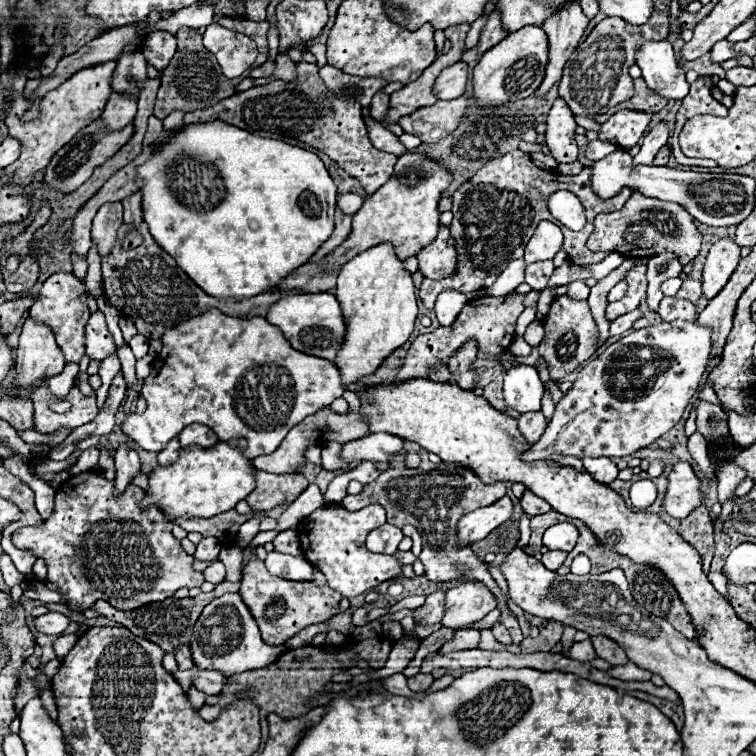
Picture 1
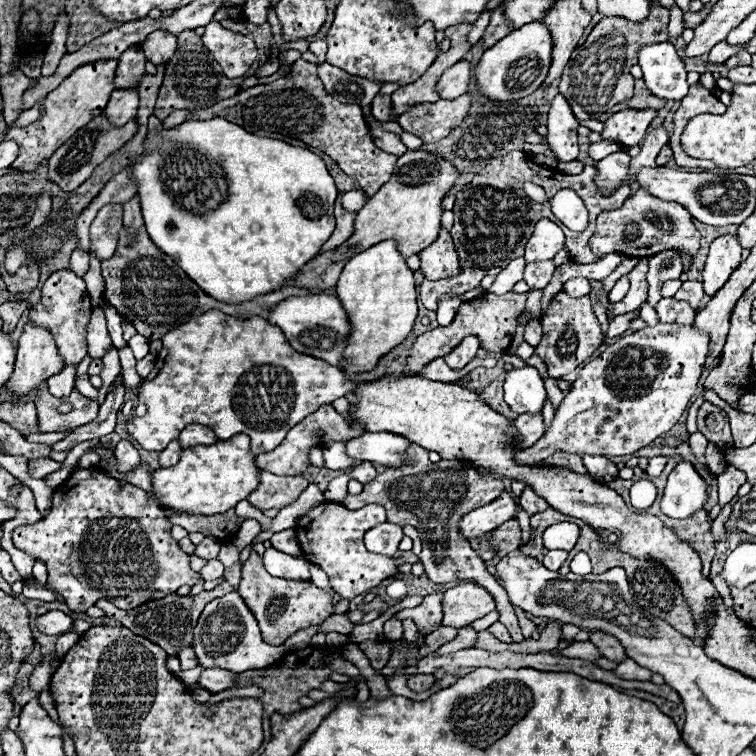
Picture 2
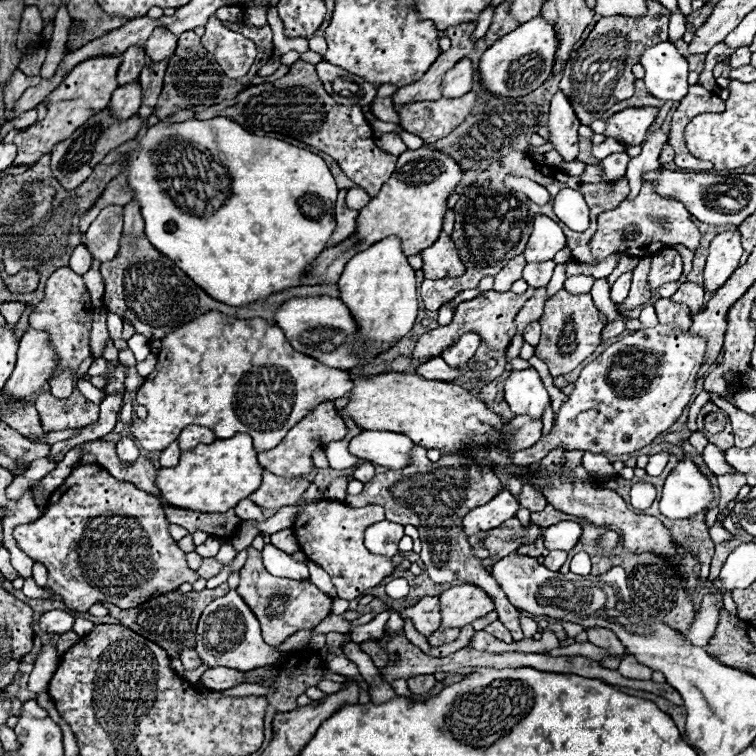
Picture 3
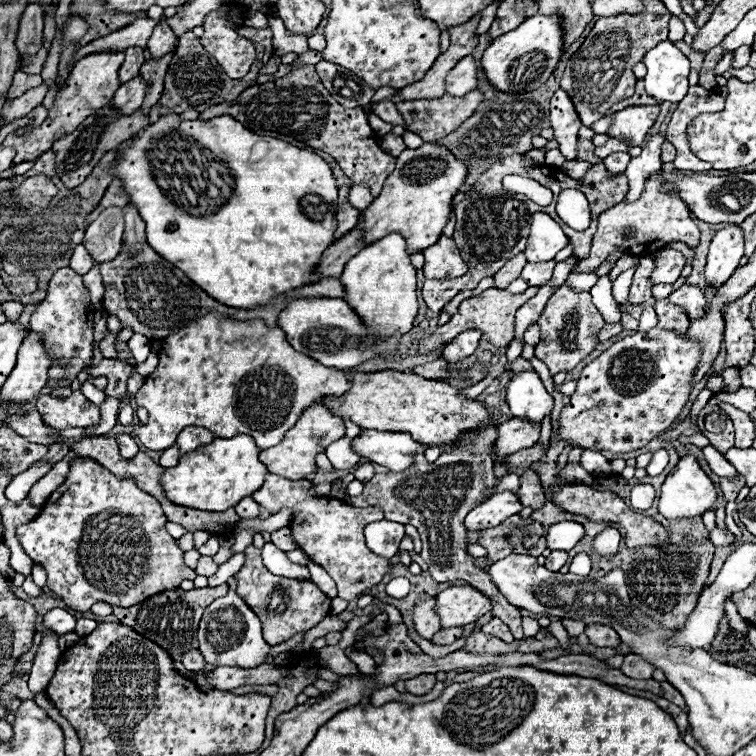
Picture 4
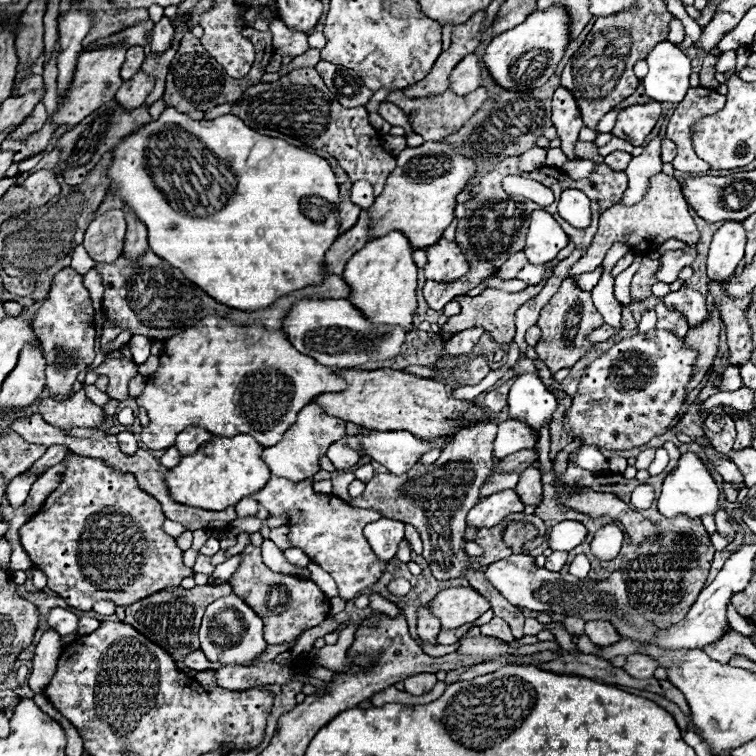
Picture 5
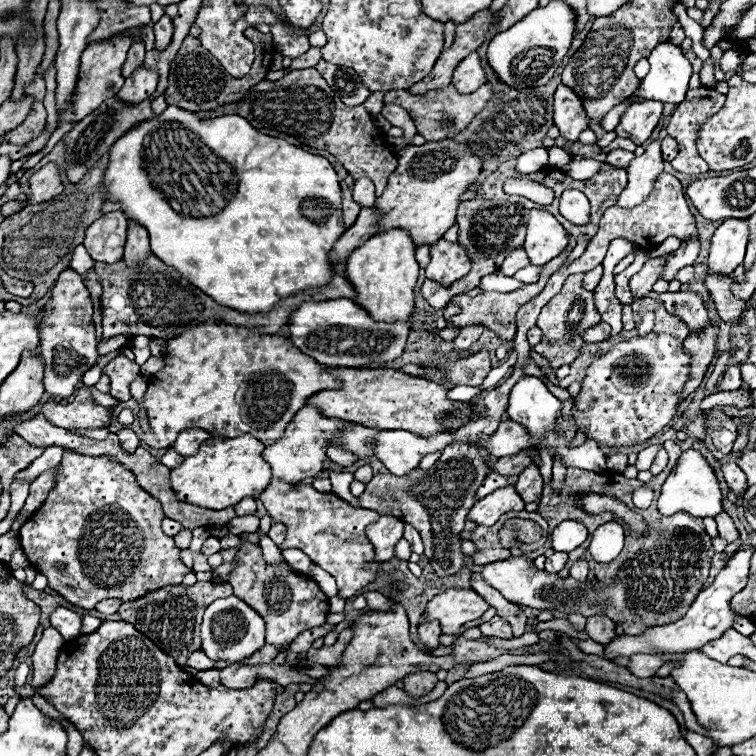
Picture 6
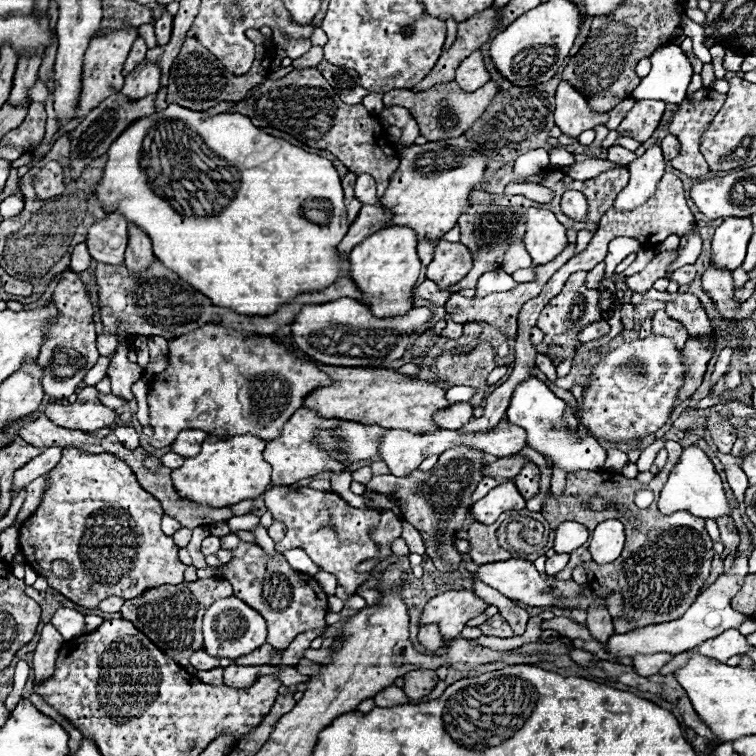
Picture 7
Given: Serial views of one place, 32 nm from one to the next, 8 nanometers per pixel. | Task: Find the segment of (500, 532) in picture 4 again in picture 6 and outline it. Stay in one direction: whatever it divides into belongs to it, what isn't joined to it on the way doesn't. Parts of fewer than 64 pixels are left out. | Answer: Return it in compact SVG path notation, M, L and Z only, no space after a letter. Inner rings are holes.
M498 520L494 526L474 526L472 528L472 542L476 544L476 552L472 554L472 560L474 564L478 566L484 566L484 564L490 564L490 562L498 562L502 558L510 558L510 550L502 548L500 546L500 540L498 540L498 530L502 526L504 520Z

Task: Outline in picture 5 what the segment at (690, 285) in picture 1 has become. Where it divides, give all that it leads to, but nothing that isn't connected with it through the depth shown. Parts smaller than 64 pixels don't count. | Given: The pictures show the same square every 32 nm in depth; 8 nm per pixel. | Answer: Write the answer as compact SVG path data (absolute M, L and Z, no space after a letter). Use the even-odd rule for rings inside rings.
M682 286L680 290L670 292L670 294L662 296L660 300L666 302L666 306L670 306L672 310L678 310L688 320L690 326L698 326L698 324L708 320L704 296L688 286Z

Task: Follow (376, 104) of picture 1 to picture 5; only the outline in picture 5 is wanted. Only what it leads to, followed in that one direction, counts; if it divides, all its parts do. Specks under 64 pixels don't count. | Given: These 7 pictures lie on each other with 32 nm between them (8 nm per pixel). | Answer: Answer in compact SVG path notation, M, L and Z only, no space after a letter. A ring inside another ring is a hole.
M382 102L382 104L380 104L378 114L380 114L380 116L386 120L386 122L390 122L392 126L402 126L402 128L406 130L406 136L408 136L408 134L414 134L410 120L406 118L406 114L404 114L404 112L402 112L402 110L400 110L396 104Z

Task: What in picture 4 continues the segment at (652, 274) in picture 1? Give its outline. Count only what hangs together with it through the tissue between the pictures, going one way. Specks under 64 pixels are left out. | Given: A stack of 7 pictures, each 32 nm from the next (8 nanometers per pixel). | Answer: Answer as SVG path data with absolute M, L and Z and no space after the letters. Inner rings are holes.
M666 250L666 252L668 252L668 256L662 256L662 252L660 252L658 258L656 258L656 268L654 268L654 276L652 276L654 284L662 284L662 282L672 284L672 282L676 282L682 268L684 268L684 264L688 262L676 250Z

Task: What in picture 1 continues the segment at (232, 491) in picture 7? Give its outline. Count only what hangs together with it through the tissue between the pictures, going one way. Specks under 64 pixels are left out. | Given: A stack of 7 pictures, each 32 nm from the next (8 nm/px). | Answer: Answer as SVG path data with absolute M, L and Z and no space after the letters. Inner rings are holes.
M238 438L236 446L228 442L218 442L212 448L190 446L182 448L178 462L172 466L158 466L150 472L150 486L146 490L144 506L156 504L168 520L188 516L188 518L210 518L232 510L240 500L254 490L256 468L252 460L244 456L246 438Z

